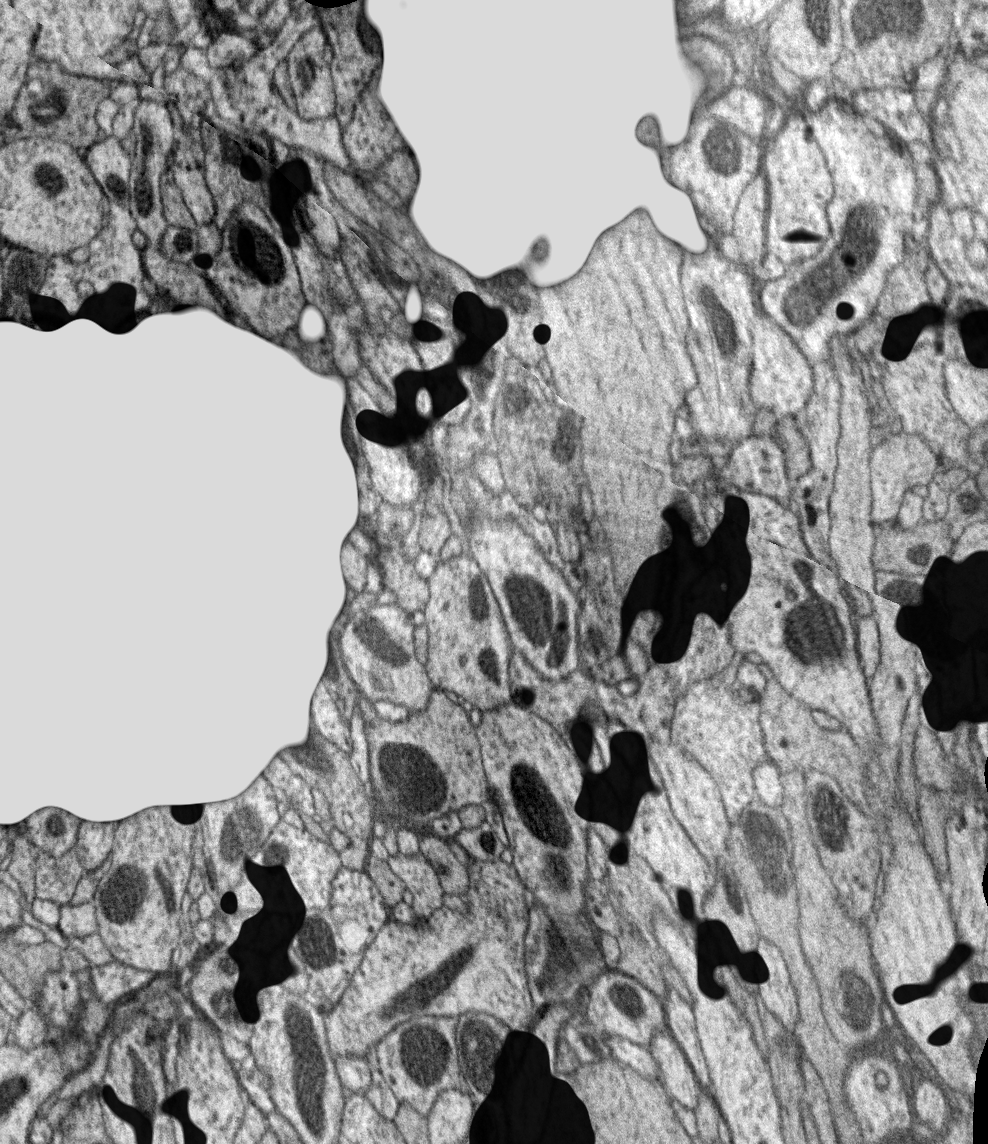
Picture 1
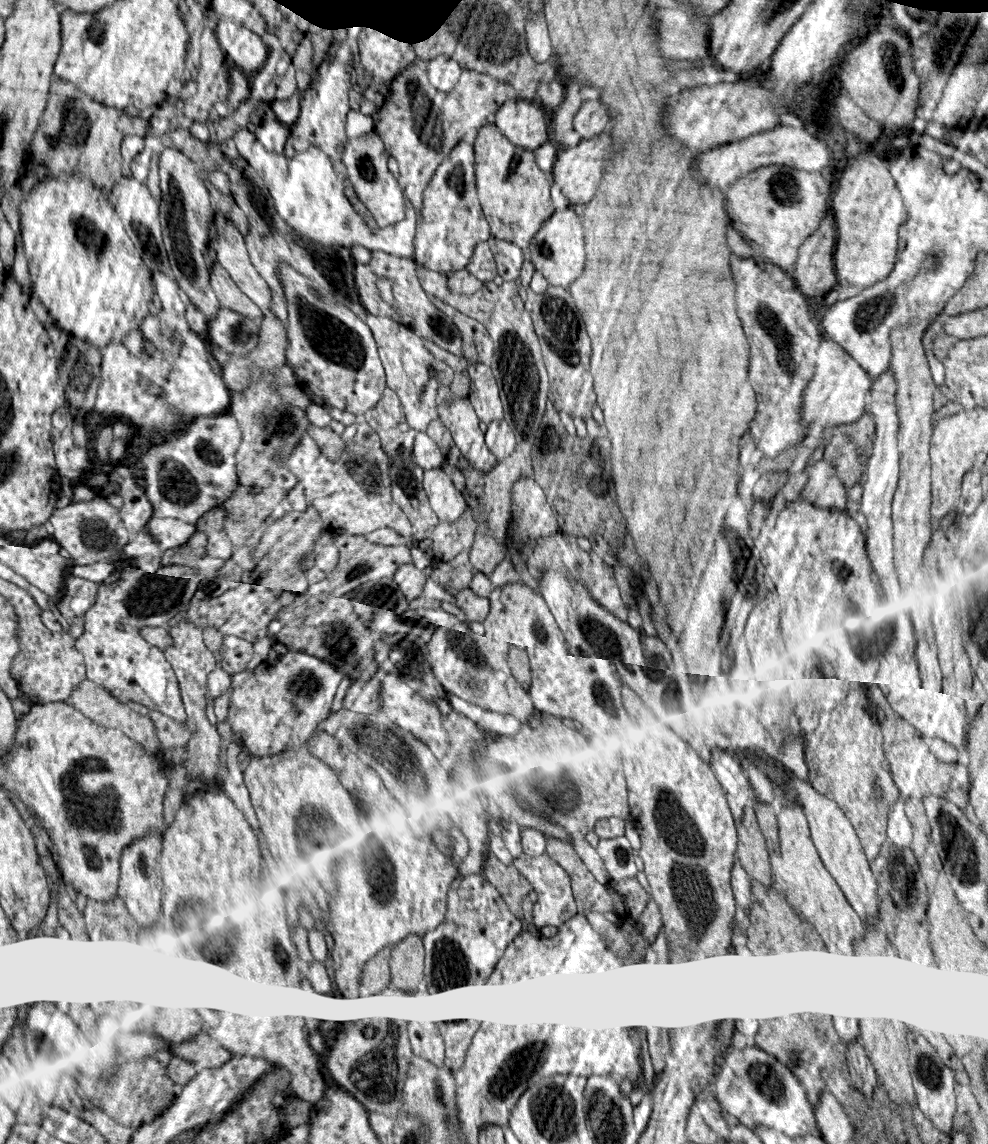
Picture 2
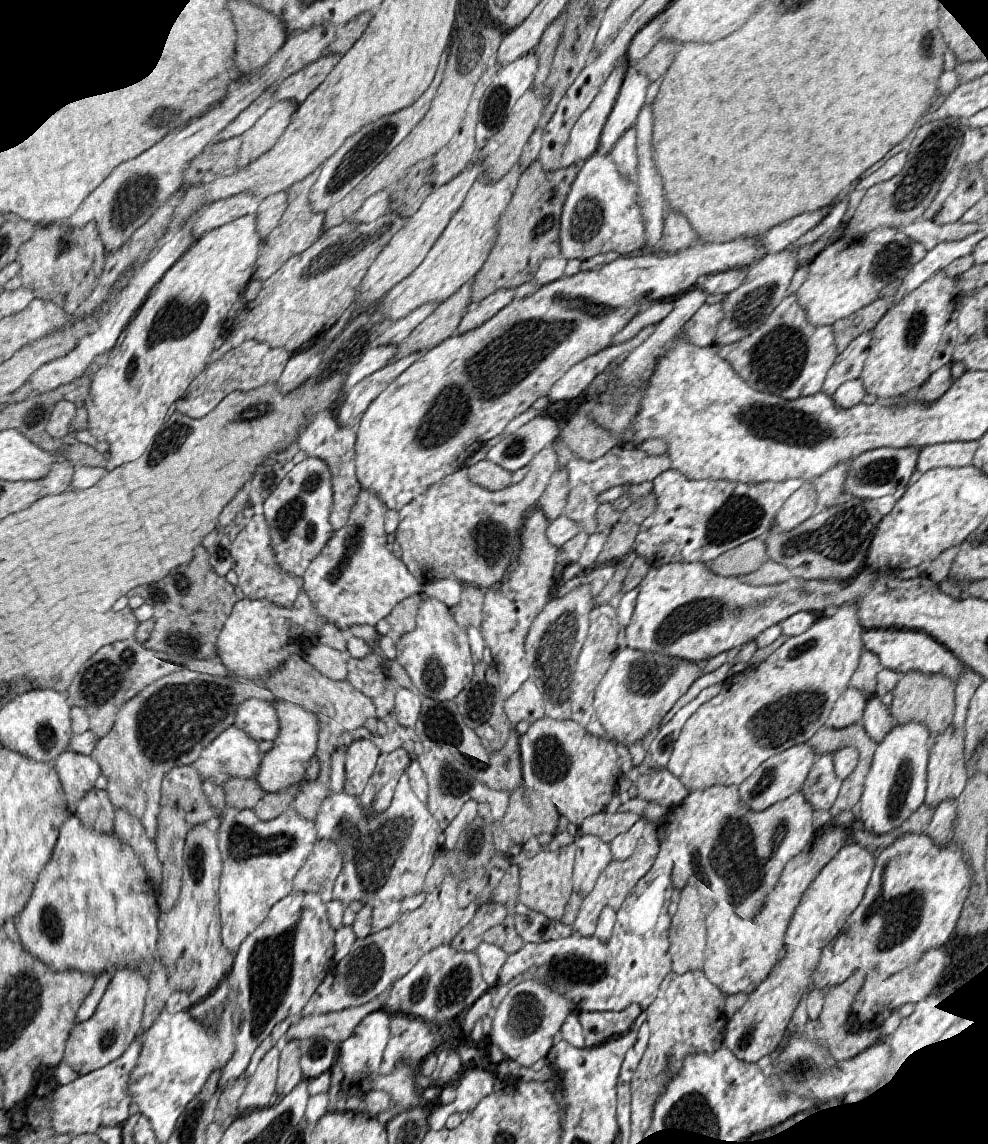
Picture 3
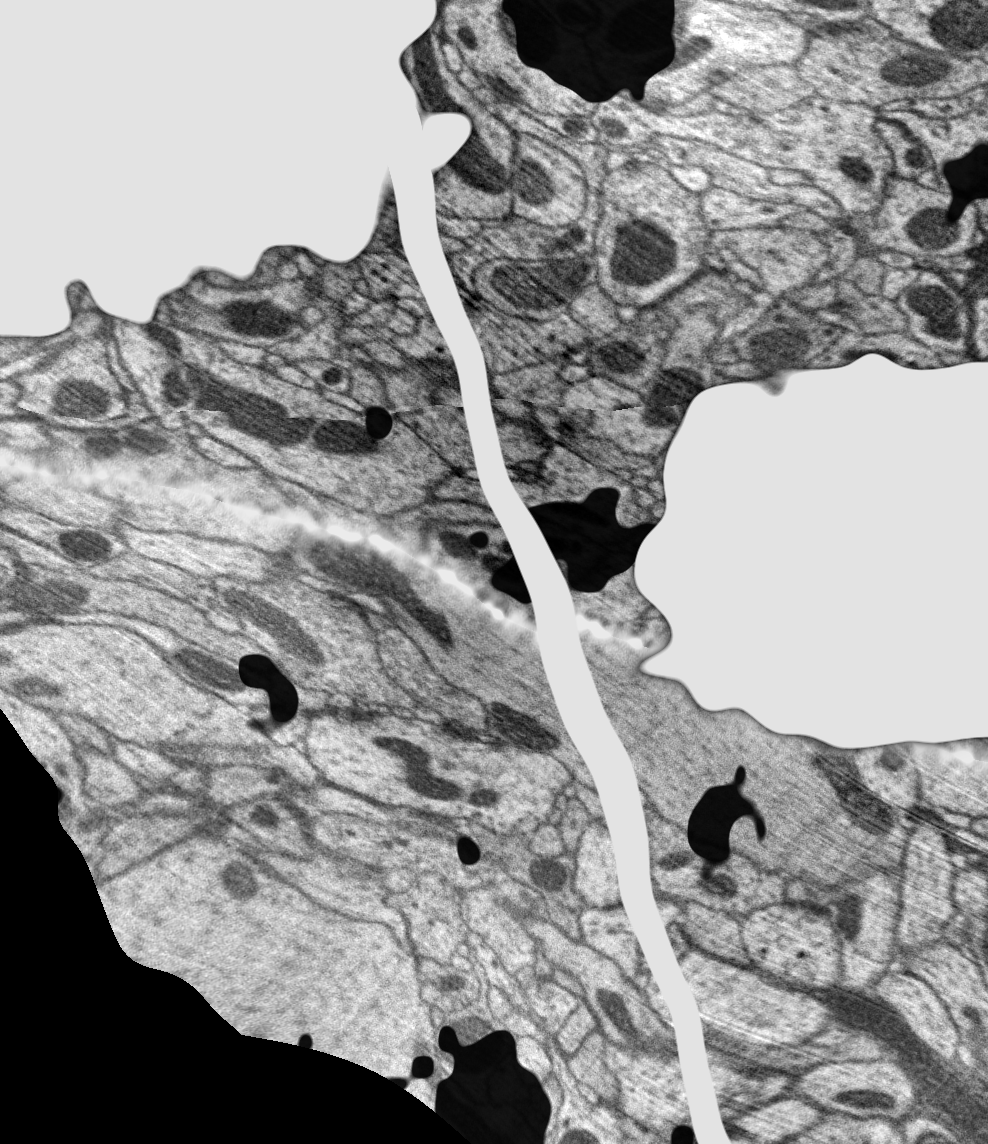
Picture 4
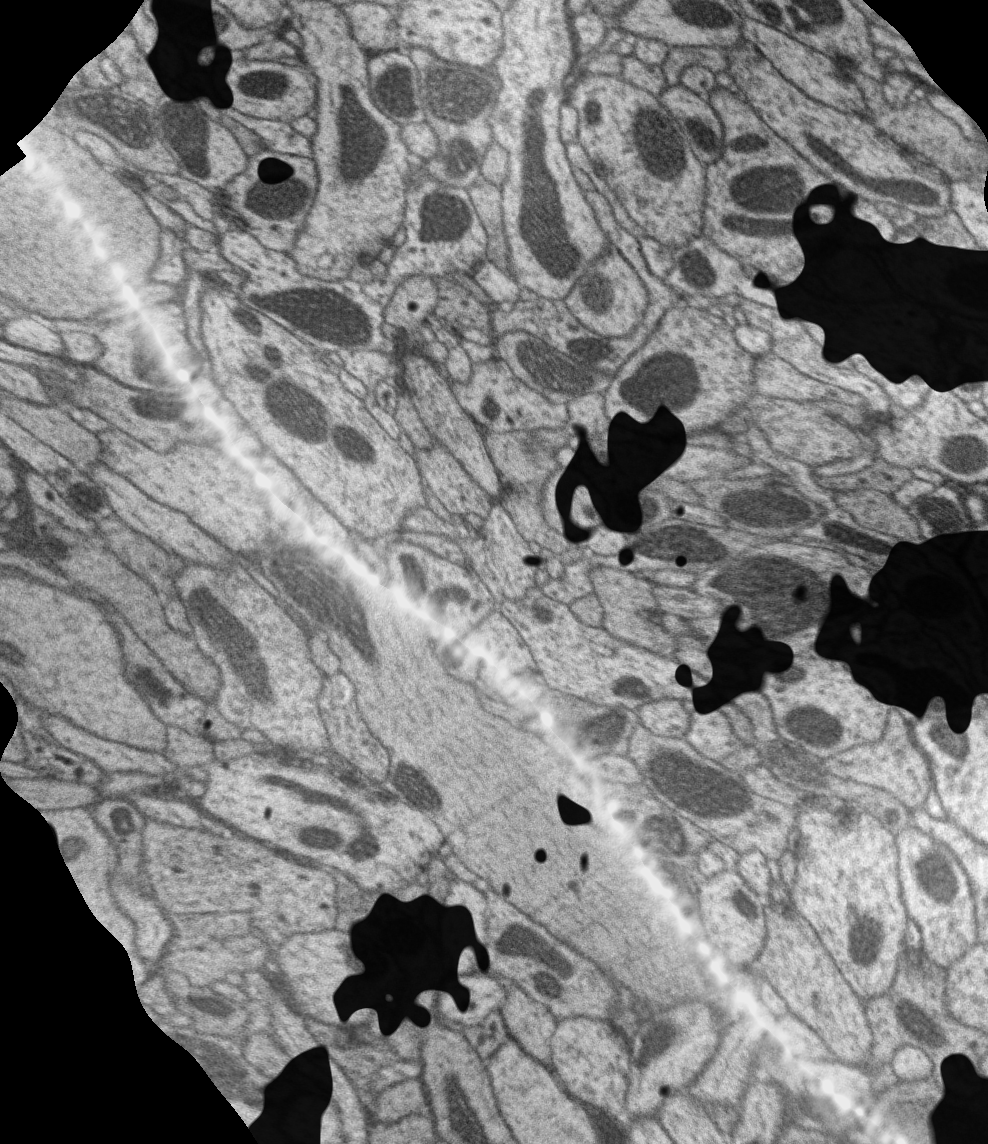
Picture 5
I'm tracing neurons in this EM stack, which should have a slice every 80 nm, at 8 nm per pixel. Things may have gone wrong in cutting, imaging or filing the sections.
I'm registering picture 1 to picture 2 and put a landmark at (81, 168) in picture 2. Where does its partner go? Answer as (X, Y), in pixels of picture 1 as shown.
(58, 131)

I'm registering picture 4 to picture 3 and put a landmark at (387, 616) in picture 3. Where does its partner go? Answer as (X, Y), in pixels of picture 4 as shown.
(613, 473)

